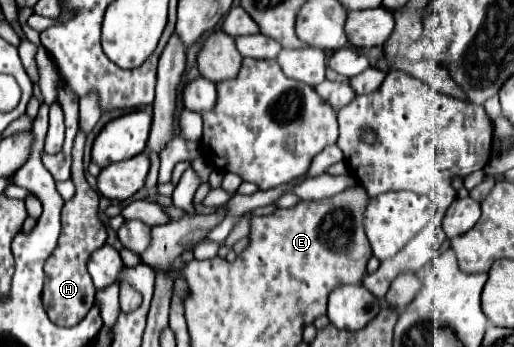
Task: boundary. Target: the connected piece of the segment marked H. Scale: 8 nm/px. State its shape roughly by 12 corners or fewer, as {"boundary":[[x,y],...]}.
{"boundary":[[78,129],[76,195],[44,265],[44,309],[60,327],[92,307],[90,255],[106,243],[98,193],[86,183]]}

